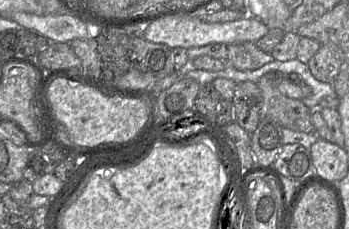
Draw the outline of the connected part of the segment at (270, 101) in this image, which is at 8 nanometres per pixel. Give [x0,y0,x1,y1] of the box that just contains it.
[257,72,314,133]

